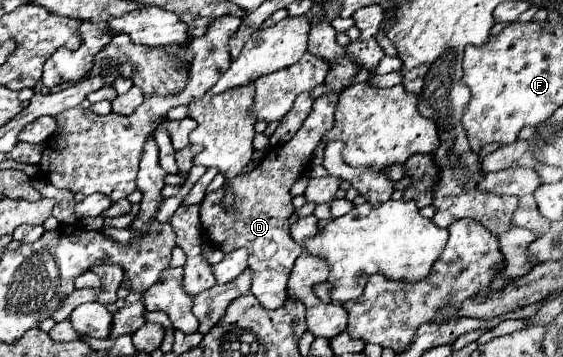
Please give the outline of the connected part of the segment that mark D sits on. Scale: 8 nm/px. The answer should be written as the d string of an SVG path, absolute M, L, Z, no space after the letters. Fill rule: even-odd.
M324 94L314 102L314 108L310 116L304 120L304 124L298 130L298 134L288 140L286 144L272 146L262 162L252 170L236 176L232 180L232 192L238 200L236 204L236 216L228 216L228 212L222 210L222 190L208 194L200 206L200 218L204 226L204 234L214 242L216 248L230 252L236 248L248 248L248 268L252 268L252 288L250 292L258 298L258 302L268 308L276 310L286 300L286 282L292 272L294 260L302 254L302 248L292 240L288 230L288 218L294 214L290 186L310 168L310 158L322 136L332 130L334 126L334 106L338 96L336 94Z

